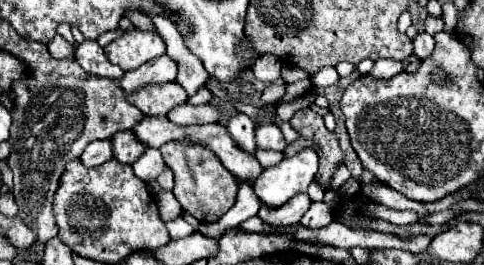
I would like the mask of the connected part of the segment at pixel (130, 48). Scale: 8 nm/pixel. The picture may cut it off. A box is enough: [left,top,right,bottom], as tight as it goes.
[104,29,166,71]

